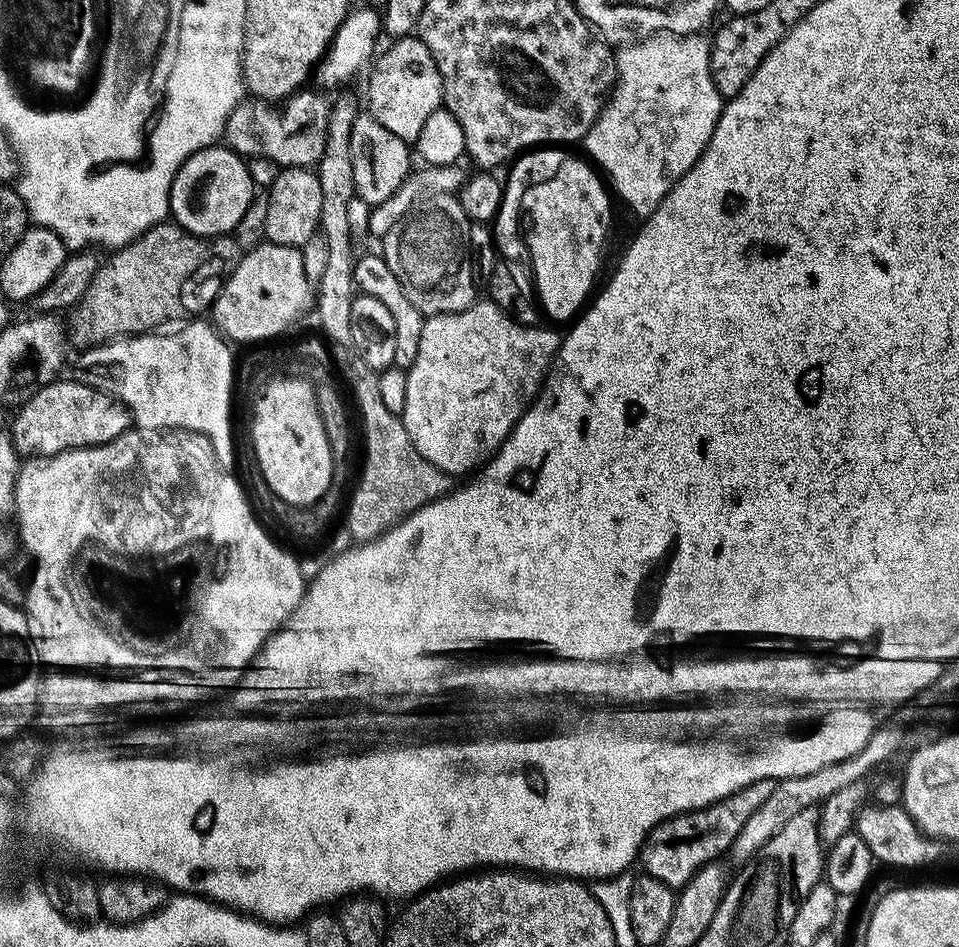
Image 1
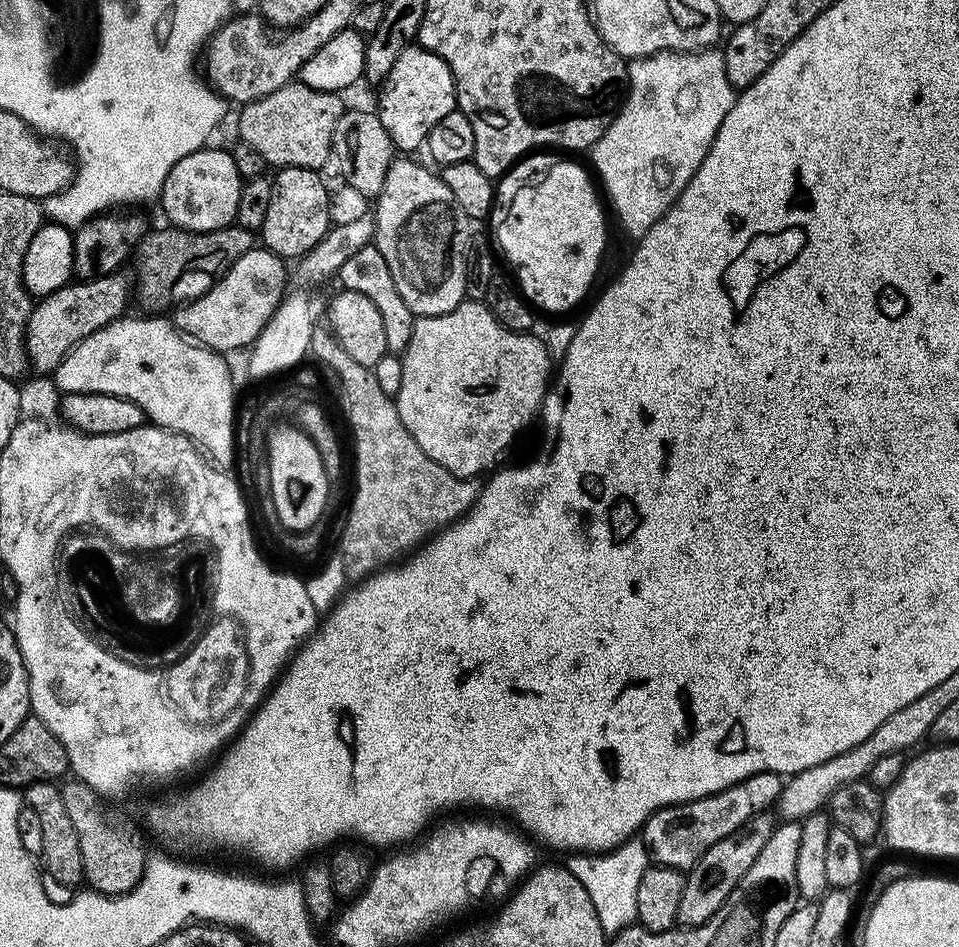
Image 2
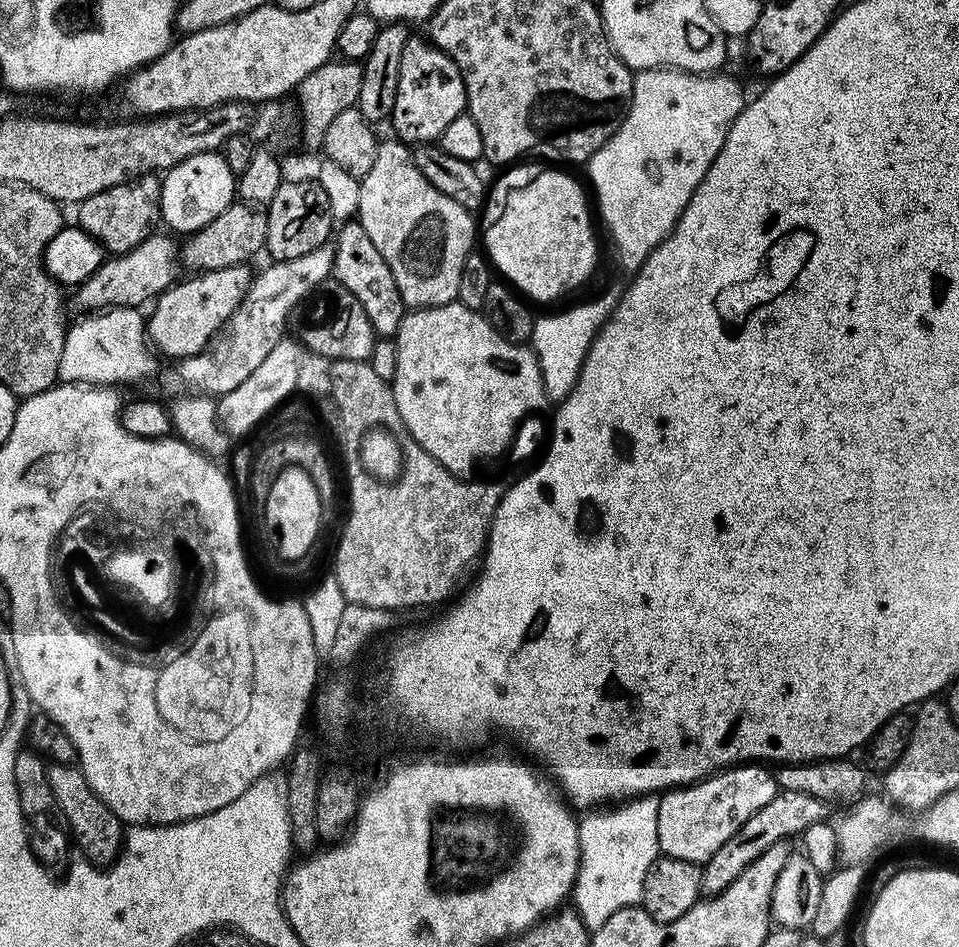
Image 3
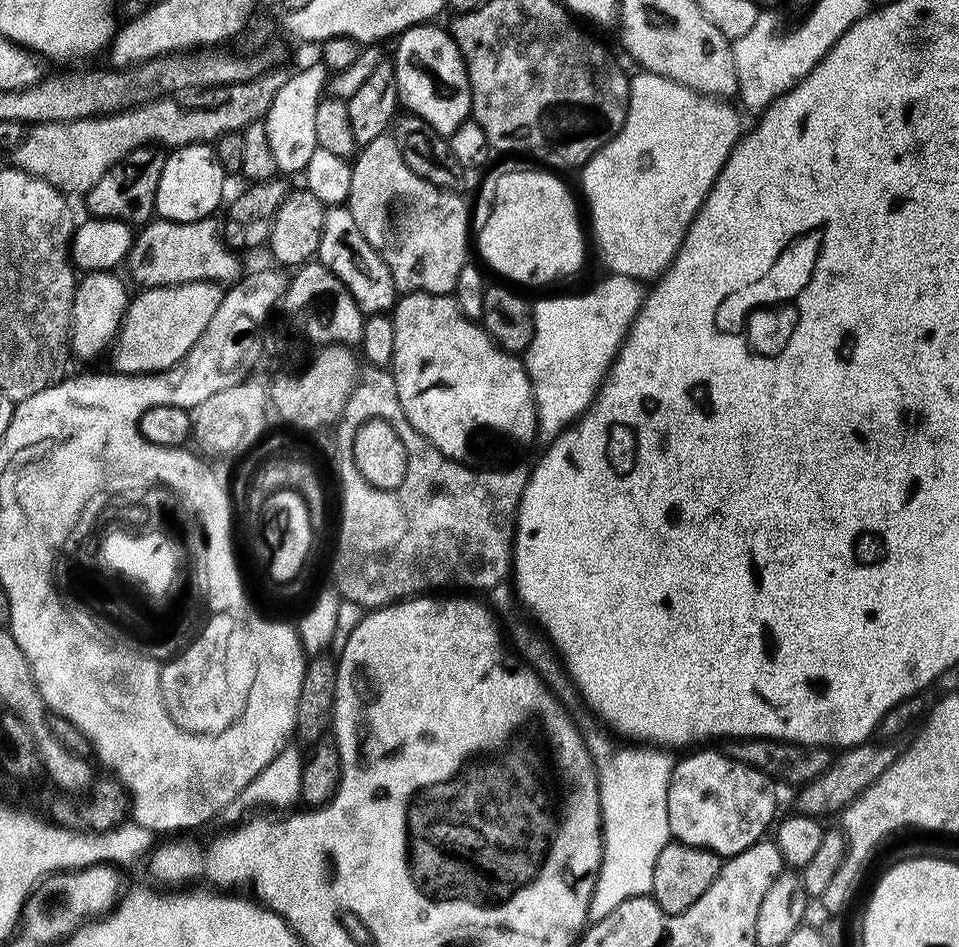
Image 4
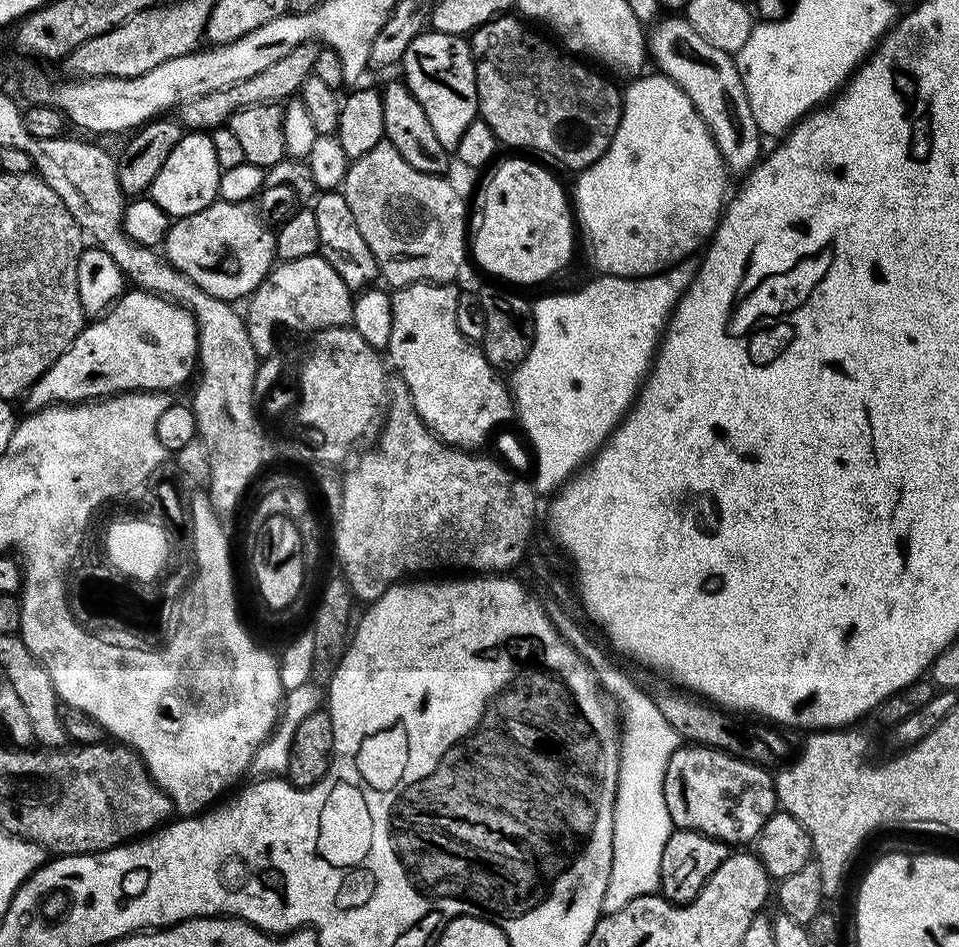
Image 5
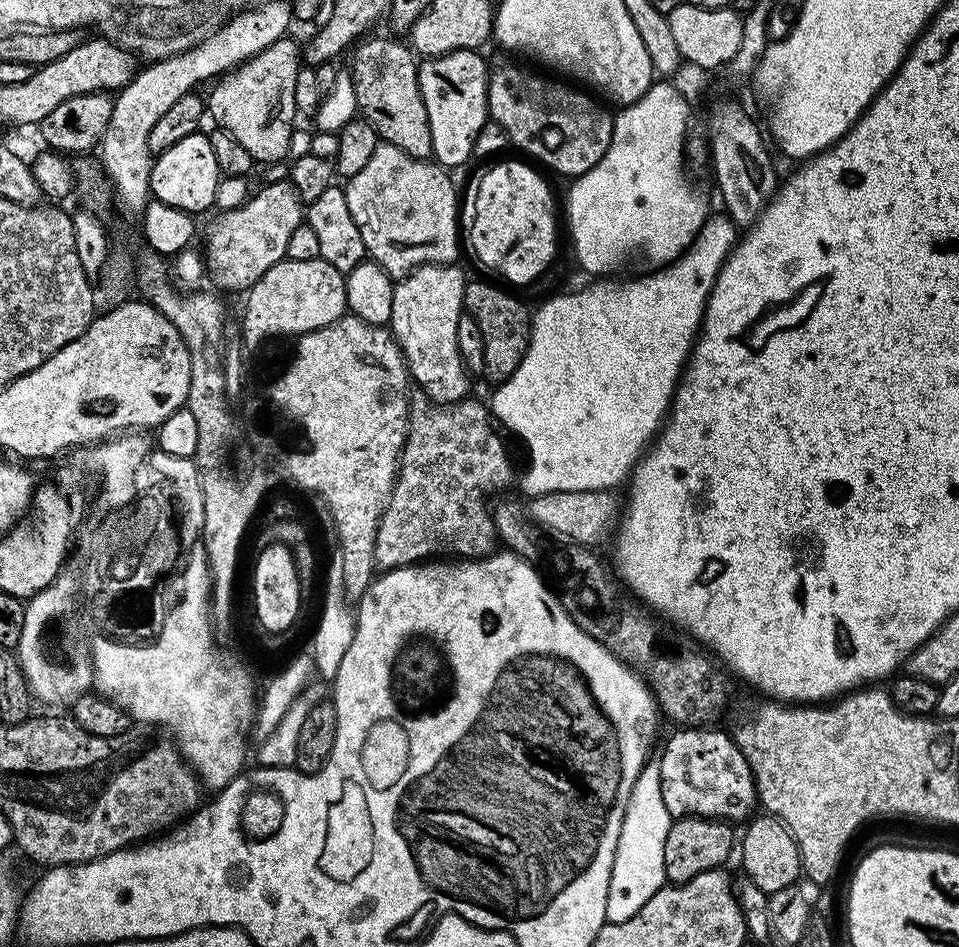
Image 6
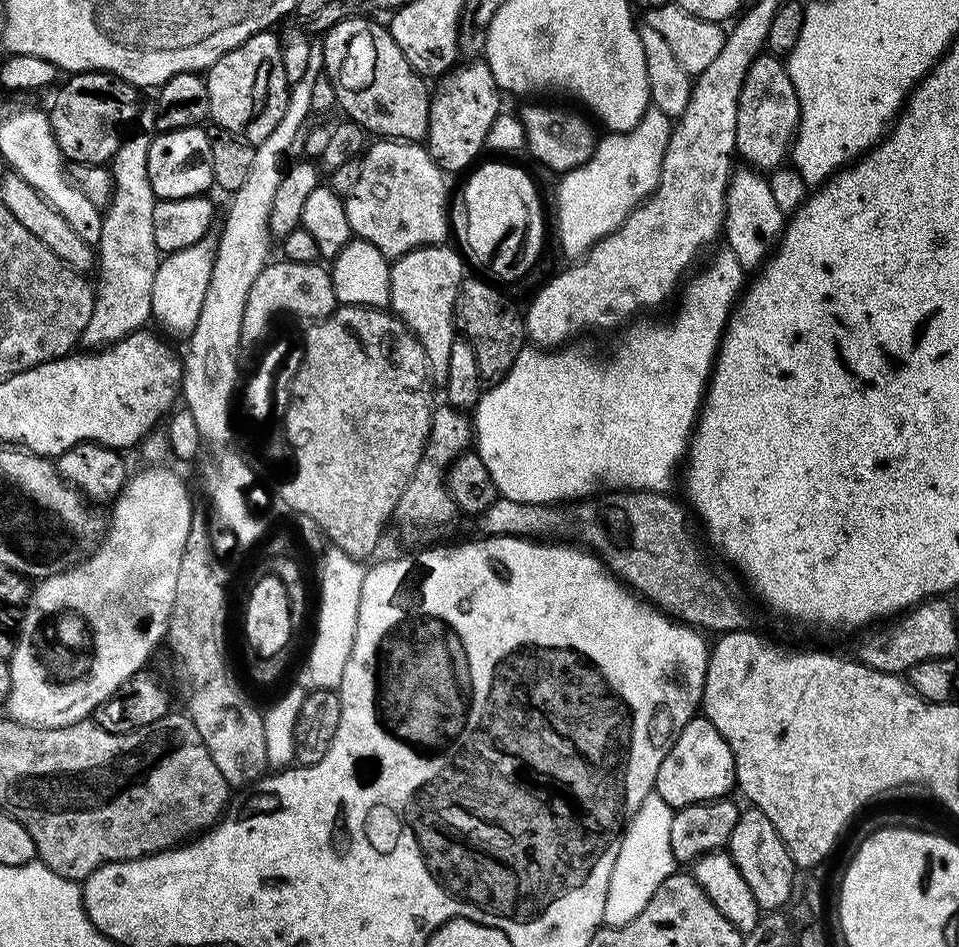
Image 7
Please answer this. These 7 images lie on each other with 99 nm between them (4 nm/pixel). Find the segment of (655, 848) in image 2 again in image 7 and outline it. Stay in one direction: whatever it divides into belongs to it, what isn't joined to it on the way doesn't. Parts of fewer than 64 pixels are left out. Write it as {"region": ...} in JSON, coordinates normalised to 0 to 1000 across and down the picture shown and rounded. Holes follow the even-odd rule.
{"region":[[[732,754],[723,756],[719,762],[715,762],[711,775],[707,775],[703,788],[699,788],[694,800],[690,800],[690,809],[686,809],[683,839],[704,855],[721,849],[754,845],[762,837],[759,835],[766,832],[765,796],[761,796],[757,779],[753,779],[753,775],[749,775]]]}

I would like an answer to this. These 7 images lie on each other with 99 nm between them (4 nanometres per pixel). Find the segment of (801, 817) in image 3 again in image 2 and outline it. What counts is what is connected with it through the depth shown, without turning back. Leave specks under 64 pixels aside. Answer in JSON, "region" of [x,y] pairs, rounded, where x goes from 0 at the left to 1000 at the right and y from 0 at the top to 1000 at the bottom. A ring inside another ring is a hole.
{"region":[[[801,860],[783,862],[765,881],[757,881],[722,917],[716,918],[711,949],[707,957],[707,973],[715,980],[731,980],[738,971],[745,969],[746,963],[753,960],[761,944],[773,931],[775,924],[786,912],[807,875],[807,867]]]}

